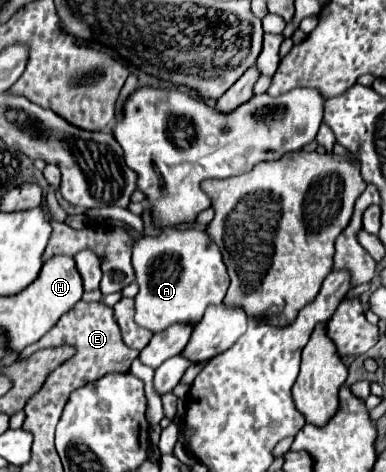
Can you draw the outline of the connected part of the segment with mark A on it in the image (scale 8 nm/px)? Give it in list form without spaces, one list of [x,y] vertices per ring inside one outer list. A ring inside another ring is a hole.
[[[167,230],[159,236],[143,236],[133,246],[133,268],[135,268],[135,284],[139,286],[139,294],[135,296],[135,322],[151,332],[163,332],[173,324],[195,324],[203,318],[203,312],[211,304],[221,304],[229,286],[227,268],[223,264],[219,248],[209,240],[205,232],[199,230]]]

